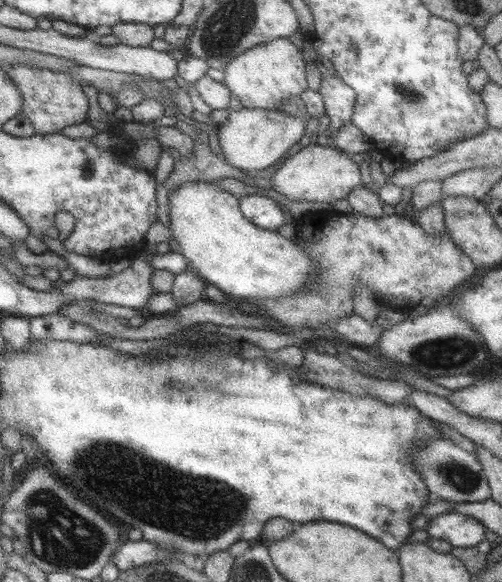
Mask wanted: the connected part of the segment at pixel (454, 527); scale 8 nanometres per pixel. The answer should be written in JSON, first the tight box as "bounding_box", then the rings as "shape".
{"bounding_box":[426,511,486,548],"shape":[[[450,511],[430,519],[426,532],[429,538],[445,540],[452,547],[470,548],[486,540],[485,529],[475,518]]]}

